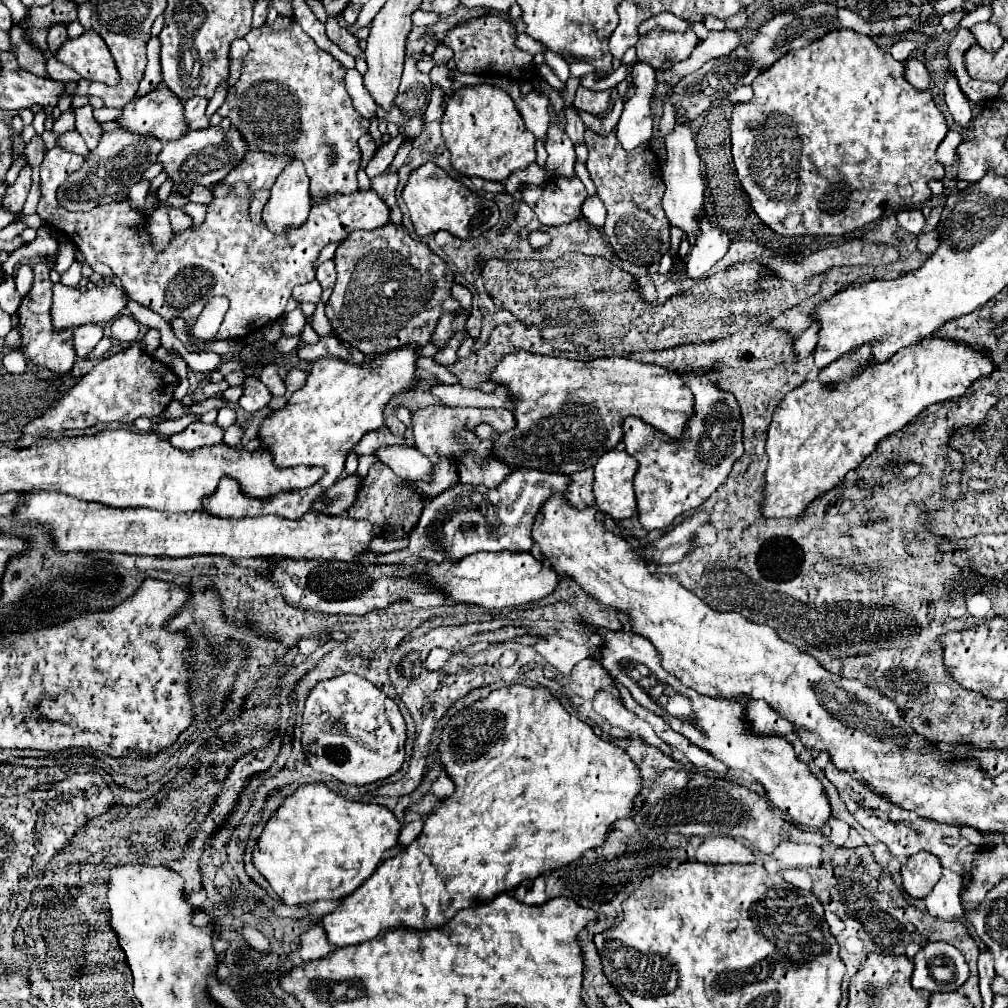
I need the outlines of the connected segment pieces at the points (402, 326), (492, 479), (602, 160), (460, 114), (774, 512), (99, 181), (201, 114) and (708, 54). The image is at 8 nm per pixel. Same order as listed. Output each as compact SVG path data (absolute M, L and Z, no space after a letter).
M391 222L379 230L349 234L335 252L335 266L337 284L325 306L325 314L337 334L361 352L391 352L409 344L421 350L429 342L441 312L459 310L459 304L451 296L453 272L421 240L413 238L405 226Z
M427 406L413 412L411 432L415 440L415 448L421 450L427 458L437 462L439 458L455 458L459 462L459 482L473 486L499 486L505 476L509 476L515 466L507 466L507 462L499 464L499 458L491 458L491 442L479 442L475 438L473 428L479 424L489 424L495 434L503 434L503 430L515 428L515 416L505 408L447 408L447 406Z
M585 130L585 144L589 148L587 170L607 210L603 232L613 252L621 260L637 266L657 264L669 252L669 220L661 210L665 186L655 152L649 146L639 146L633 152L625 152L615 134L603 138L593 130Z
M465 86L449 96L447 110L441 118L441 132L447 150L451 152L451 164L461 176L479 176L483 180L507 180L515 170L525 170L535 162L535 136L525 128L525 122L515 108L509 94L493 86Z
M937 336L923 338L923 342L899 350L887 362L875 362L875 366L867 366L863 374L851 374L851 370L855 370L855 366L863 366L867 358L871 358L871 346L859 346L855 354L847 354L847 358L839 358L839 362L831 362L831 366L825 366L815 380L803 382L799 388L791 390L777 406L767 430L765 444L769 466L765 470L767 482L763 516L767 518L801 516L803 508L811 500L837 486L849 470L859 466L863 458L875 450L875 444L881 438L909 424L927 406L943 402L947 398L961 396L961 392L965 392L971 382L995 370L995 362L987 350L975 350L965 342Z
M113 130L105 132L99 140L99 146L85 156L83 166L59 186L59 204L73 212L87 212L95 206L111 204L111 202L123 202L127 198L129 188L141 180L141 174L145 172L145 166L155 164L157 154L161 152L161 142L153 136L137 136L127 130Z
M191 98L183 106L183 116L190 130L200 130L207 126L205 118L205 108L207 108L207 98Z
M733 30L709 32L709 36L699 46L695 46L693 54L687 60L683 60L683 62L679 62L679 64L673 66L673 72L669 74L667 82L673 86L681 76L687 76L687 74L699 70L711 58L727 56L737 46L739 46L739 32L733 32Z

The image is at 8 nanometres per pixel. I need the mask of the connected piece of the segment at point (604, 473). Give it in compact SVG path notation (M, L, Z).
M609 450L595 464L595 504L613 520L625 520L637 512L633 494L635 470L637 462L625 450Z

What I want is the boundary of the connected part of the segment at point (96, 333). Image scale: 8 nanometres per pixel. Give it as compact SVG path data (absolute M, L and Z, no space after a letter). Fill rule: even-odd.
M87 324L87 326L79 326L73 330L73 350L79 358L85 358L95 346L97 342L103 338L103 328L97 324Z

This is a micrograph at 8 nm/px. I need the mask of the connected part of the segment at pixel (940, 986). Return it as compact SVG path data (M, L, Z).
M929 942L913 958L913 988L927 992L953 992L969 976L963 954L947 942Z

